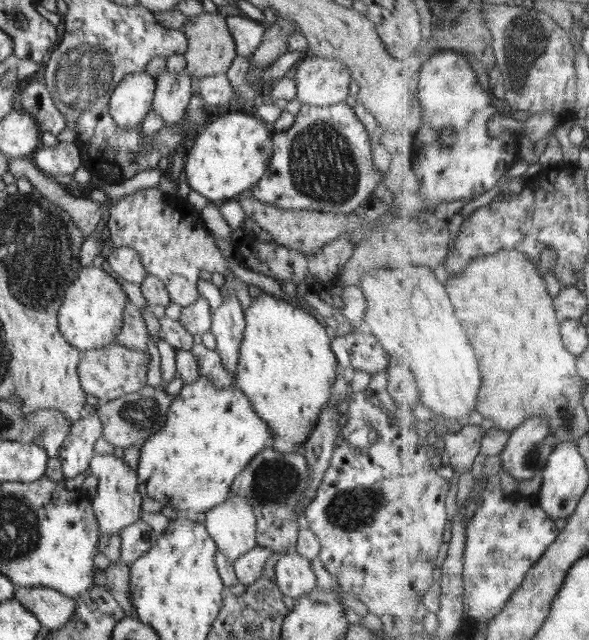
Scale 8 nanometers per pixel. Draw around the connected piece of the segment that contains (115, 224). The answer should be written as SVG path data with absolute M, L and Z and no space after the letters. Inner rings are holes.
M145 190L136 191L136 195L125 195L114 200L109 210L107 222L108 248L130 247L139 252L142 264L147 272L160 279L168 291L172 302L183 308L192 304L198 297L198 274L200 270L218 271L224 274L226 270L233 270L234 274L246 284L258 286L262 292L274 295L280 289L277 280L247 269L237 263L236 258L224 259L216 245L215 236L208 229L202 228L202 238L188 240L182 238L184 232L180 230L180 220L184 218L184 210L156 210L156 206L166 204L168 195L164 194L160 200L156 196L145 196ZM150 204L150 208L148 208Z

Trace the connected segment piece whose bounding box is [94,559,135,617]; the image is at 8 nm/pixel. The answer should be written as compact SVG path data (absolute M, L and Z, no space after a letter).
M118 559L107 568L96 569L94 575L95 586L103 586L112 594L116 602L124 609L124 614L134 617L135 612L130 610L131 594L129 591L131 565Z

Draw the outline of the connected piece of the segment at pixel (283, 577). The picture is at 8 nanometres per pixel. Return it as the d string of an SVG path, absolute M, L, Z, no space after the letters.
M295 551L282 555L275 562L275 579L283 594L294 600L316 588L316 575L310 561Z

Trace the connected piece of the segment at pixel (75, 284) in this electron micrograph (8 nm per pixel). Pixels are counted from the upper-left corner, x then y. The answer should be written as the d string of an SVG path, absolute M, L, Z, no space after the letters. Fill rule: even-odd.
M83 267L66 289L63 303L57 311L59 331L78 351L102 348L116 342L123 327L127 294L116 278L102 267Z

